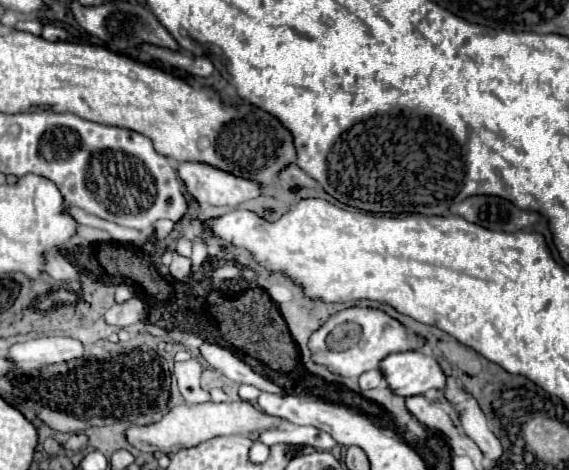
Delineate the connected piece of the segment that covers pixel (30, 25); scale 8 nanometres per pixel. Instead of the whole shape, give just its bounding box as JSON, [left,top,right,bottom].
[16,20,43,36]

